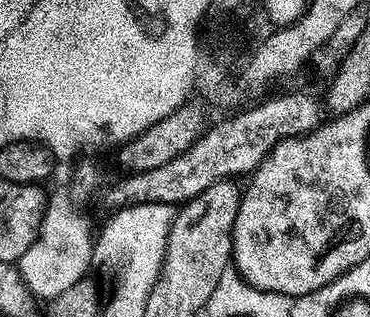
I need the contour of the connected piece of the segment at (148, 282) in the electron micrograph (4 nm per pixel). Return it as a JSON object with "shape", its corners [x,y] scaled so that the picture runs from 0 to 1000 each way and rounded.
{"shape":[[[373,644],[362,659],[324,659],[311,669],[303,716],[281,729],[281,754],[254,767],[262,795],[314,801],[335,833],[324,842],[324,883],[297,918],[297,943],[357,943],[357,931],[405,937],[405,912],[432,880],[432,836],[454,770],[454,726],[465,719],[470,666],[449,644]]]}

